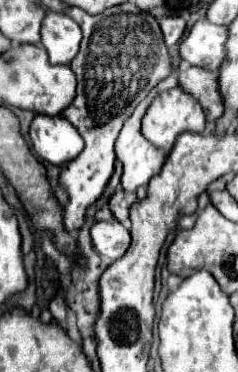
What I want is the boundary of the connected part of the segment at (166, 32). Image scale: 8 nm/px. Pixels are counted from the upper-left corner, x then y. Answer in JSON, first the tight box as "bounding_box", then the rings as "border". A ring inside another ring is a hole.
{"bounding_box":[159,17,185,47],"border":[[[181,17],[161,19],[159,25],[161,25],[161,31],[163,31],[163,37],[165,37],[165,45],[167,47],[173,47],[175,43],[179,43],[179,39],[185,33],[185,21]]]}

